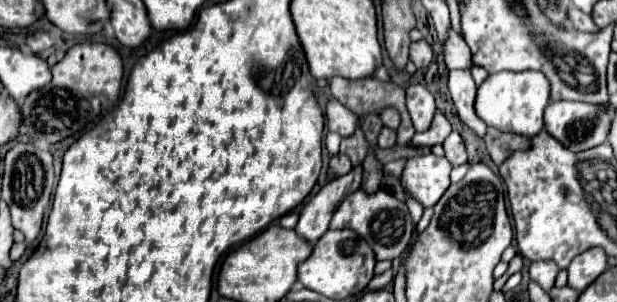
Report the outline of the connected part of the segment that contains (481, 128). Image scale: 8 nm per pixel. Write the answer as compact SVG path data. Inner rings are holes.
M450 70L448 76L448 90L452 96L452 102L456 106L456 112L460 116L460 120L474 130L480 138L484 138L486 134L486 124L478 118L478 114L474 114L474 94L476 94L476 84L470 76L470 70Z

